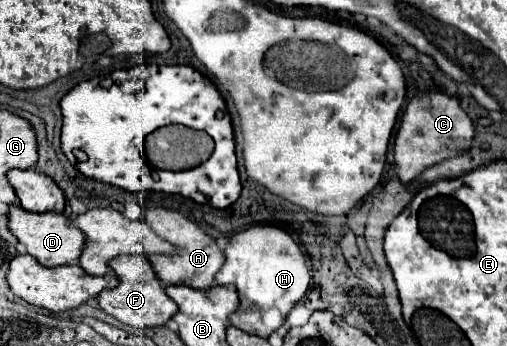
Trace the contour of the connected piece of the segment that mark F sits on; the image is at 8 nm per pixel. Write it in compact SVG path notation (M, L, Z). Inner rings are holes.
M132 255L132 257L112 259L110 267L118 275L120 285L98 297L100 309L104 309L108 315L116 317L120 323L130 325L134 329L166 325L176 315L176 311L178 311L176 303L166 295L162 281L154 273L154 269L152 269L152 265L146 257L136 257L134 259L134 255Z

